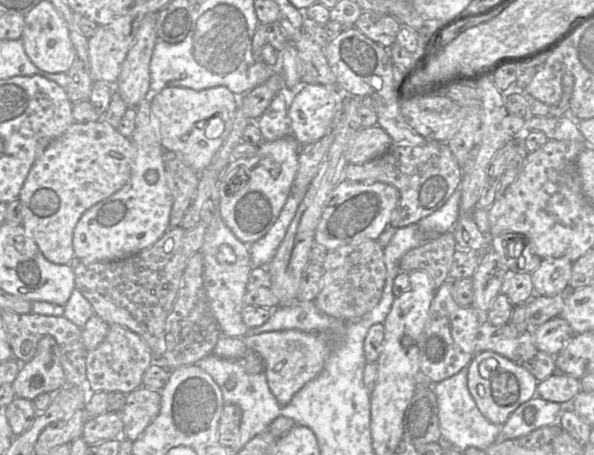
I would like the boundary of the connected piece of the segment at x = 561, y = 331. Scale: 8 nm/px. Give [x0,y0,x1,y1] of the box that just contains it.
[531,316,575,356]

